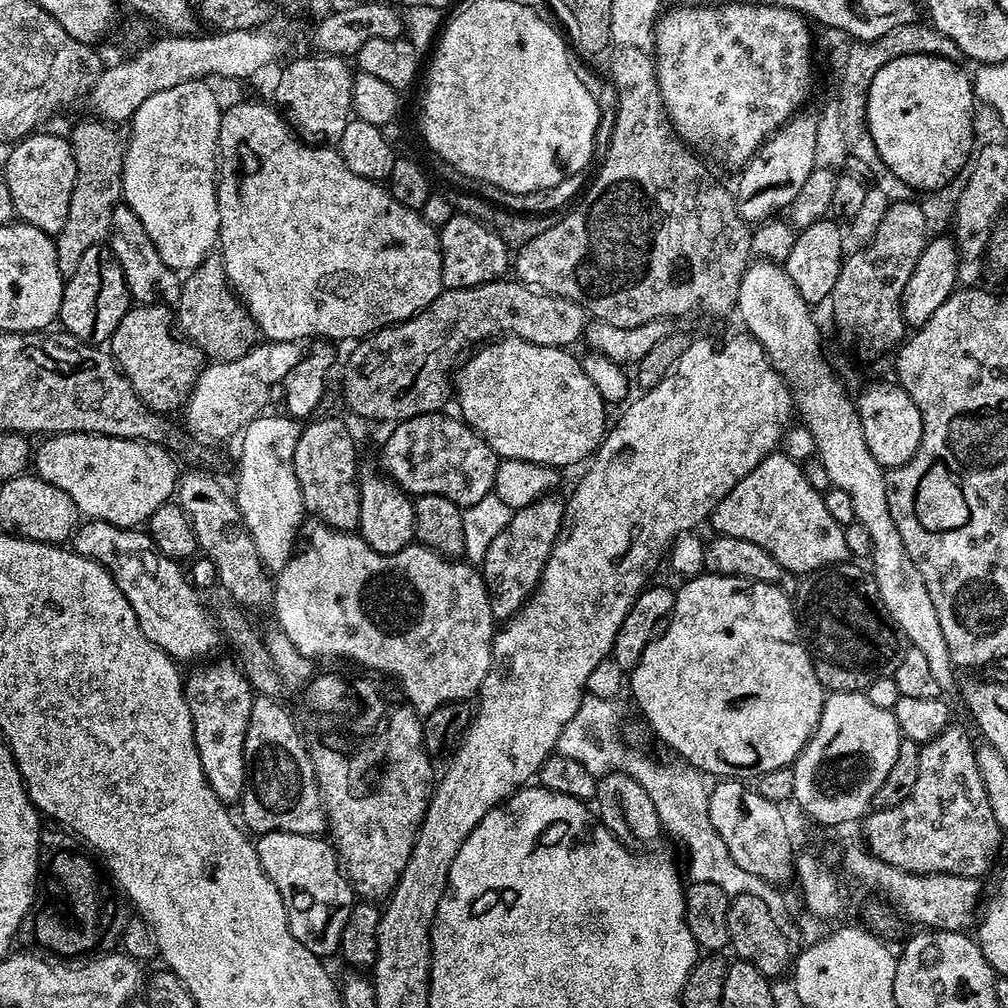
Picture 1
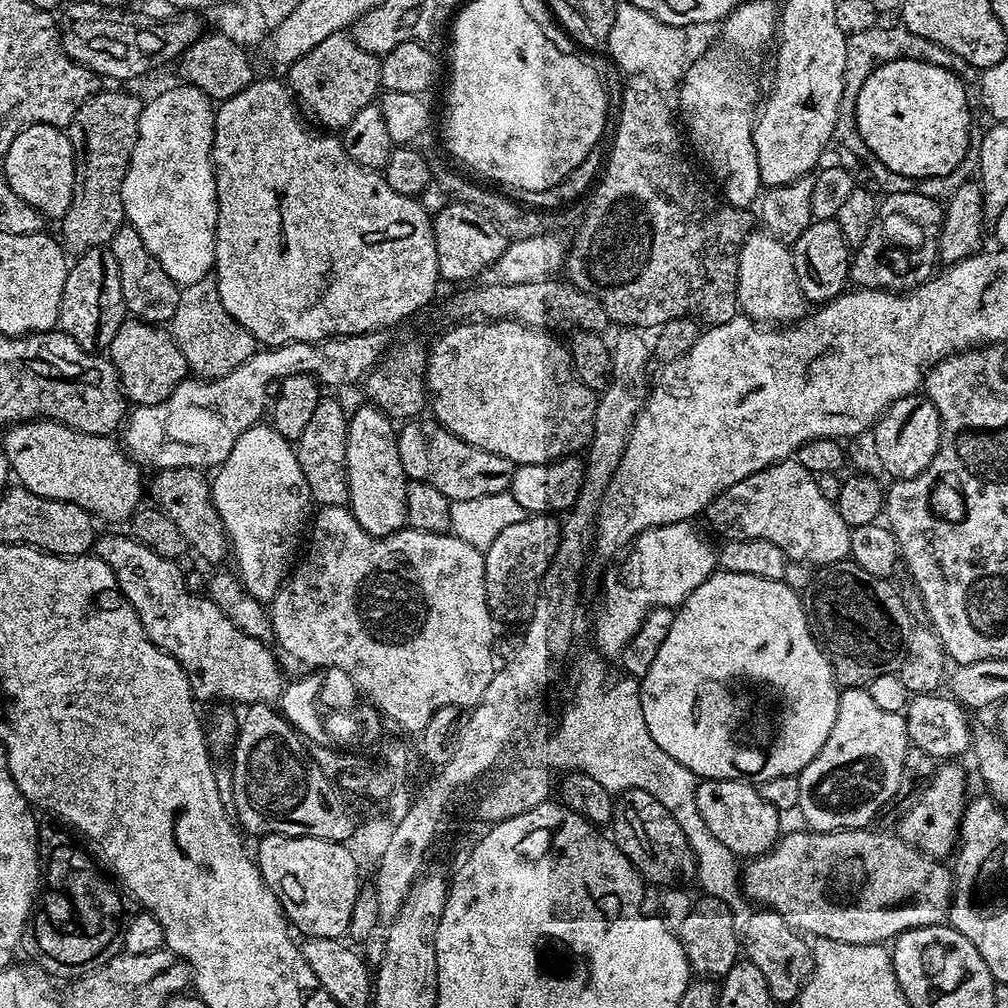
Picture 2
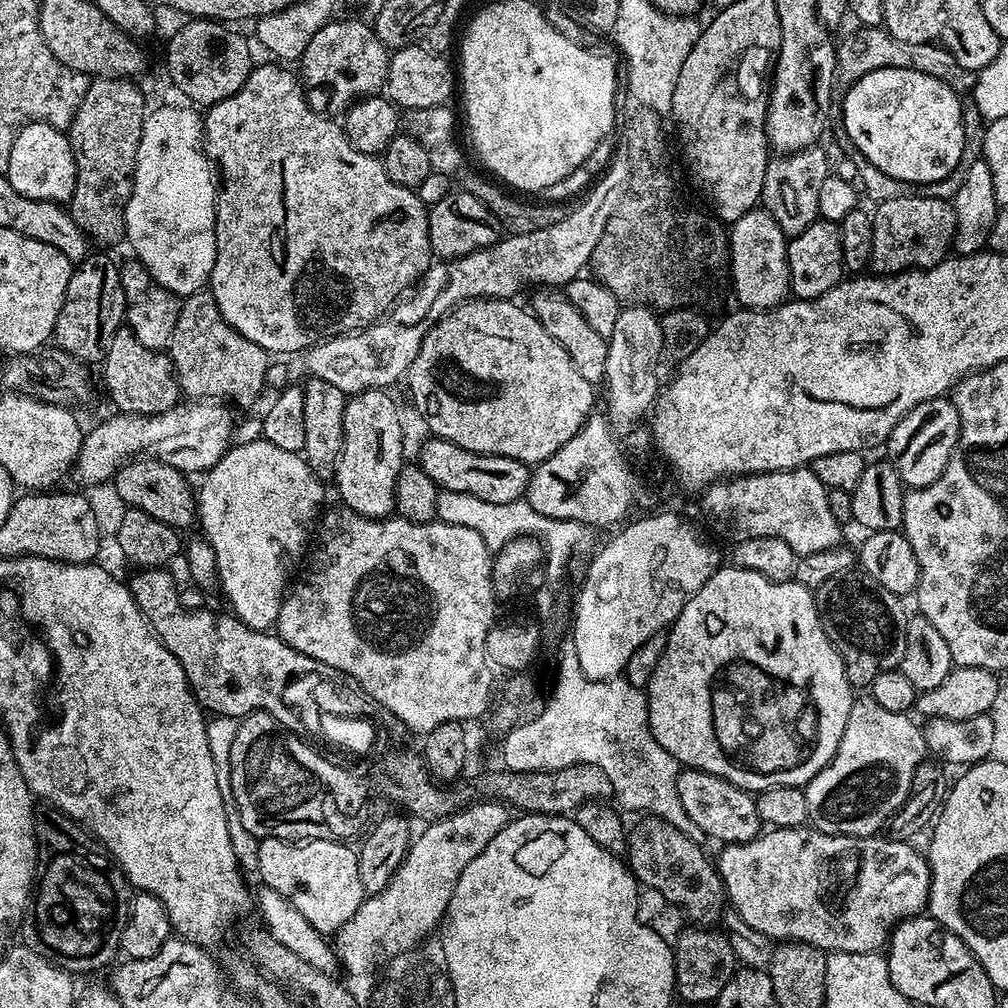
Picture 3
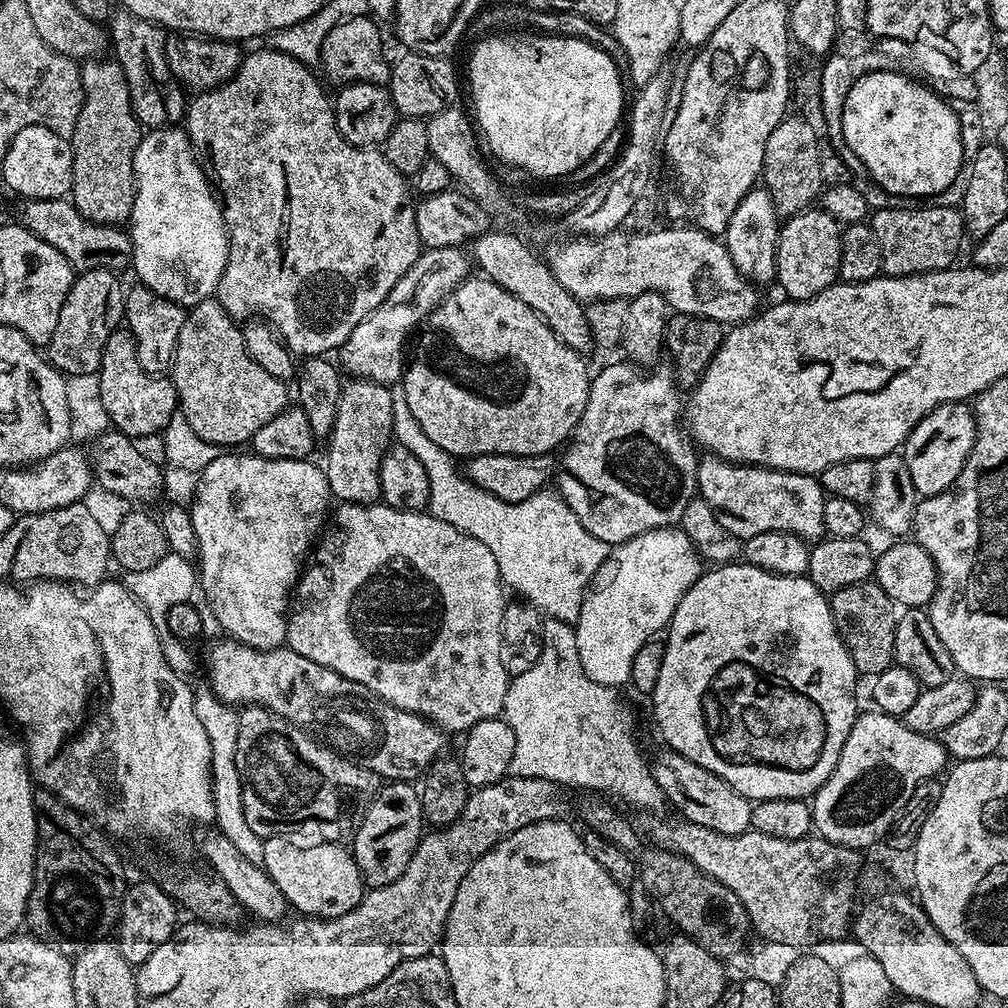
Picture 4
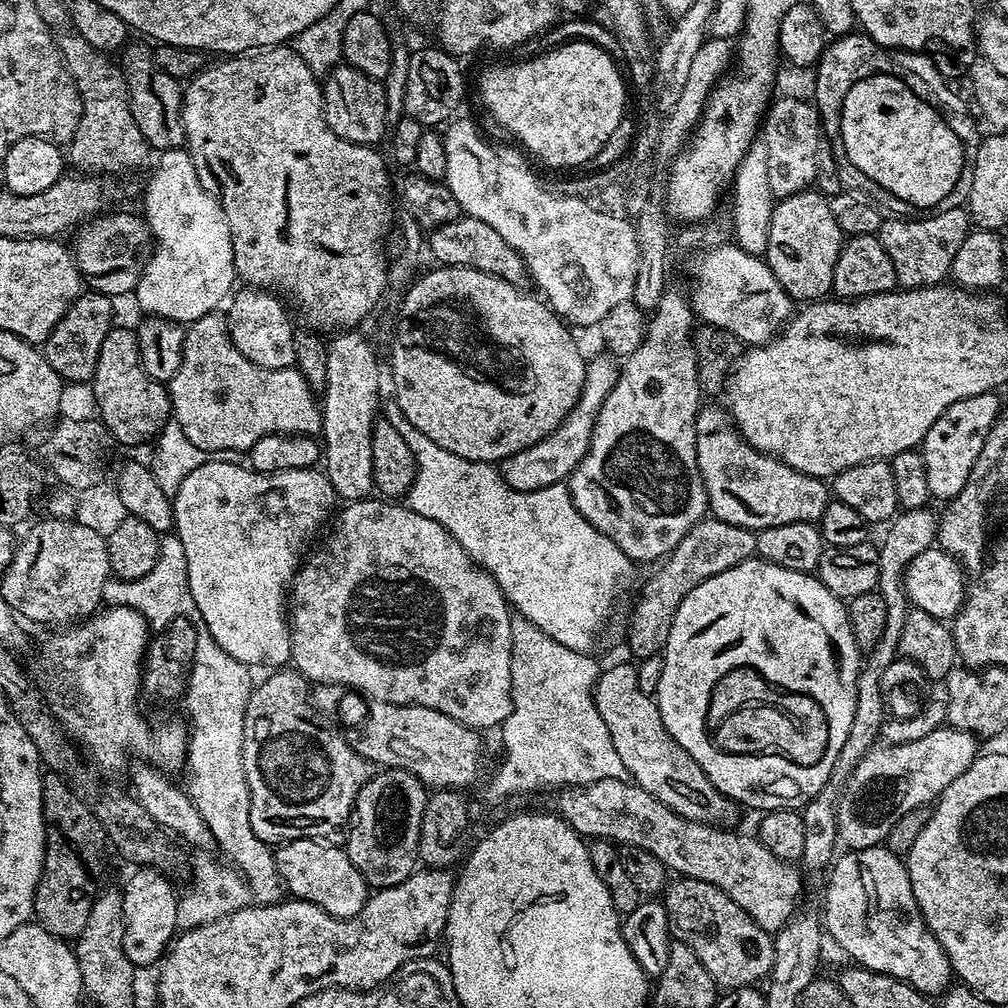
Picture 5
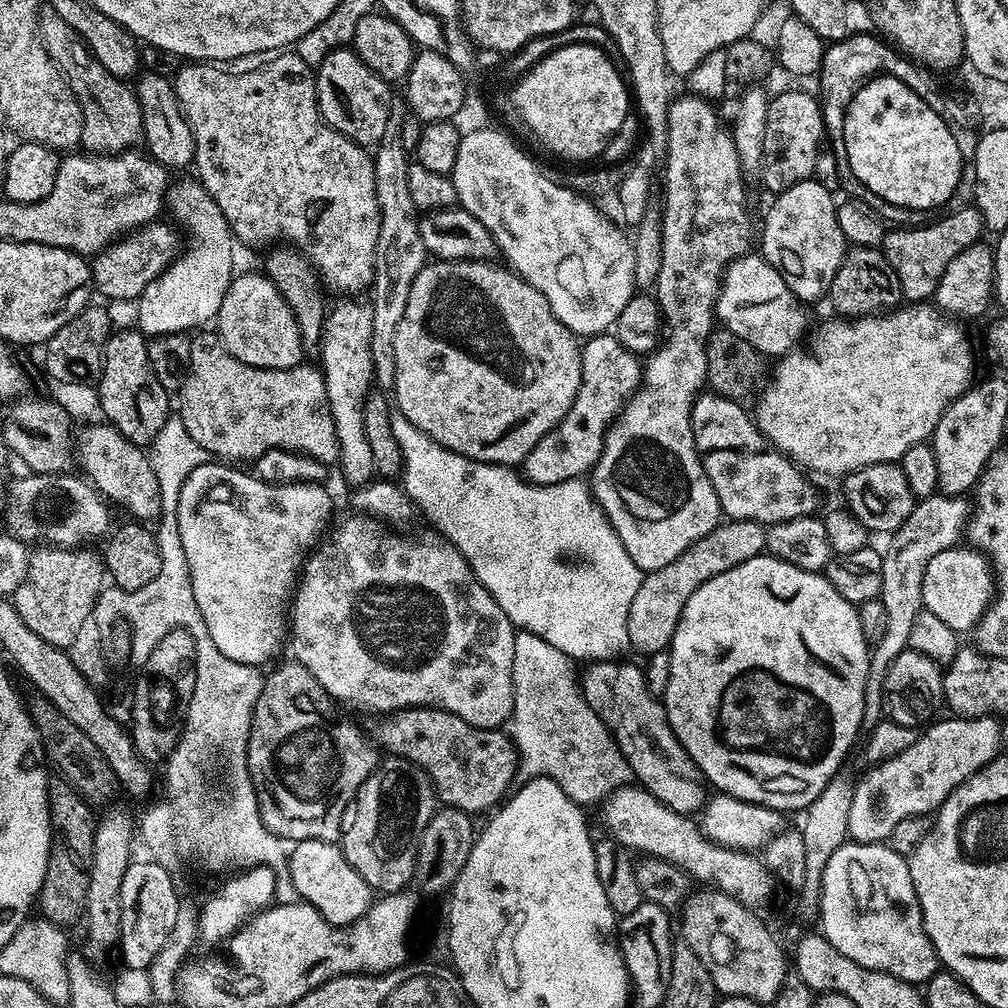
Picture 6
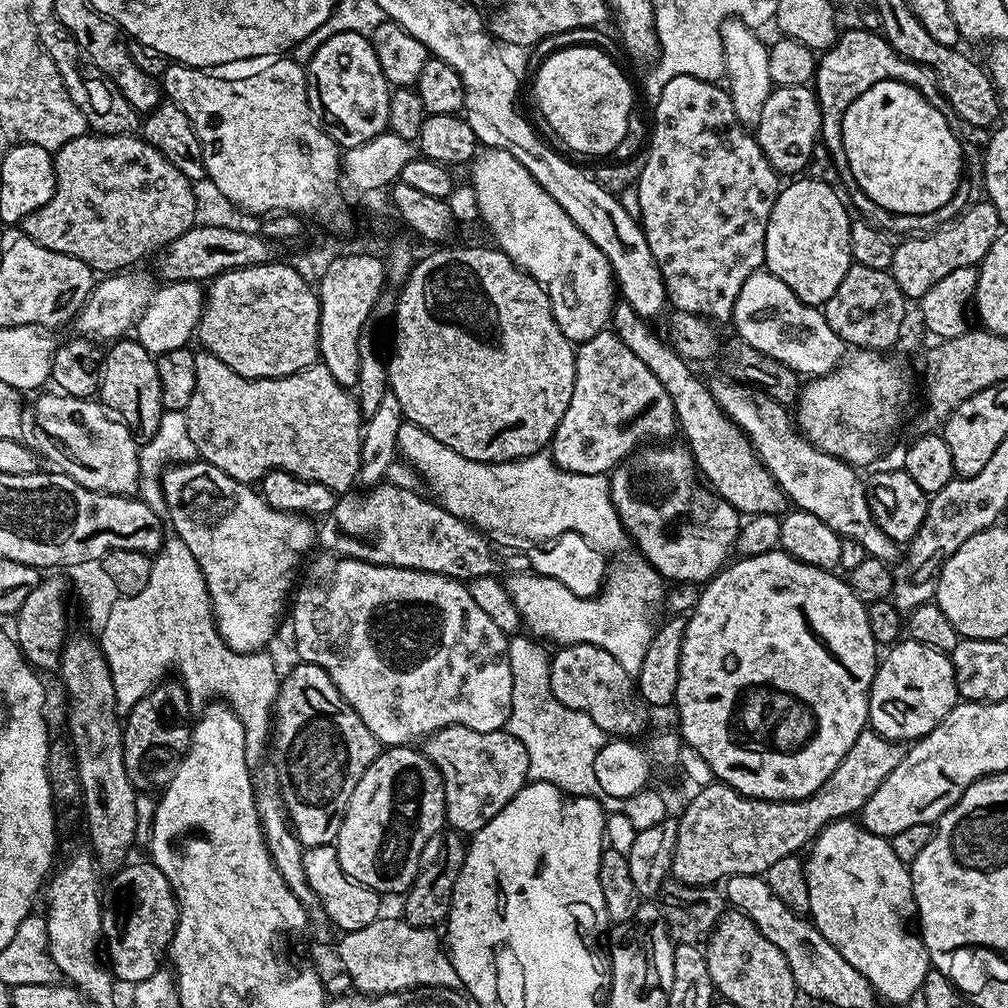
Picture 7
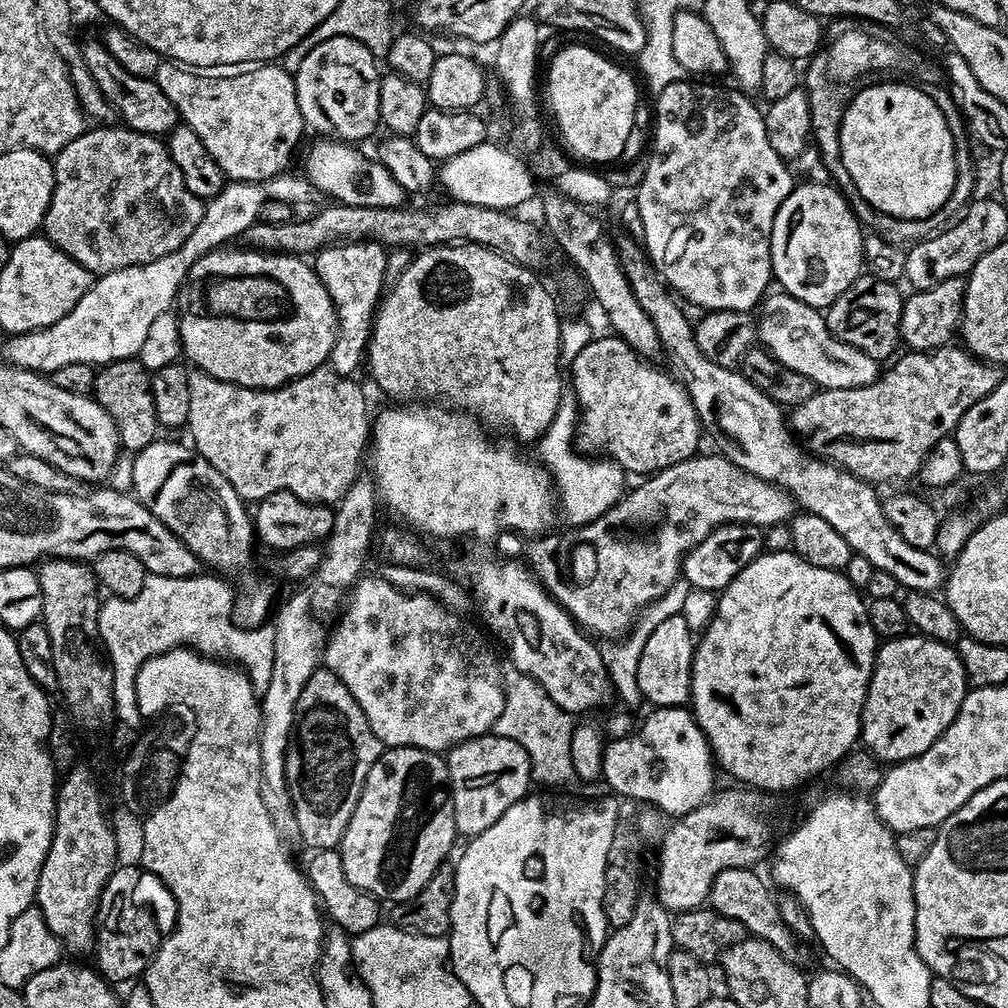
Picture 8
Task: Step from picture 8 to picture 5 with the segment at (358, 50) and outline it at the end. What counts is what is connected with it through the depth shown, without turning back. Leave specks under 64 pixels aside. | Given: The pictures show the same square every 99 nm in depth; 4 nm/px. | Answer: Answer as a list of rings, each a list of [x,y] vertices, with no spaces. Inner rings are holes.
[[[337,66],[327,73],[322,84],[322,91],[324,94],[324,117],[330,130],[334,130],[334,134],[338,134],[338,138],[348,140],[352,144],[369,146],[379,145],[378,142],[383,136],[385,139],[389,123],[386,94],[381,81],[371,80],[357,68]]]

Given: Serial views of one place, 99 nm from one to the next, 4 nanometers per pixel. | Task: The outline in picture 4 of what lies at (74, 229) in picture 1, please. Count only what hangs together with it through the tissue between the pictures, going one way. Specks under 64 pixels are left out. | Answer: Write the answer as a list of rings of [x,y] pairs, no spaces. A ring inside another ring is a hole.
[[[93,58],[80,64],[84,101],[70,137],[74,154],[70,199],[90,222],[124,226],[132,219],[136,197],[132,163],[140,144],[142,125],[132,112],[130,90],[122,66],[115,59],[104,59]]]

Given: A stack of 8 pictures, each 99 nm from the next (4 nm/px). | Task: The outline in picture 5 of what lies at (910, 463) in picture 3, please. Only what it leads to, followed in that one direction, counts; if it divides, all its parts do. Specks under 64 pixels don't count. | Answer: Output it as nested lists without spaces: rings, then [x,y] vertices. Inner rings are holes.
[[[983,392],[962,398],[947,408],[934,426],[930,426],[922,445],[930,497],[947,502],[958,495],[962,486],[966,486],[970,470],[974,470],[974,462],[978,462],[978,454],[982,454],[982,446],[990,434],[992,423],[1002,411],[998,397],[996,392]]]

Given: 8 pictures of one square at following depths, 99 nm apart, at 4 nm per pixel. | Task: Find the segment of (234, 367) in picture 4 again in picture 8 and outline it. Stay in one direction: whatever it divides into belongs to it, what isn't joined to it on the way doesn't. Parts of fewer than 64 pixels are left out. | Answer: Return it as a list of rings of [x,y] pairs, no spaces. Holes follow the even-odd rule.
[[[325,366],[315,368],[310,374],[292,380],[289,384],[283,384],[281,388],[247,388],[230,382],[222,382],[199,370],[189,371],[188,377],[190,378],[190,418],[186,425],[186,432],[192,435],[191,443],[198,455],[206,458],[206,462],[210,462],[210,466],[214,466],[214,470],[218,470],[218,474],[222,474],[222,478],[226,478],[226,482],[234,486],[241,500],[259,502],[275,492],[289,492],[298,498],[310,501],[311,504],[335,506],[344,497],[346,490],[350,490],[357,476],[361,475],[360,459],[363,456],[365,459],[366,449],[370,444],[370,412],[368,416],[368,400],[364,397],[363,390],[355,384],[352,376],[343,376],[333,372],[331,367]]]

